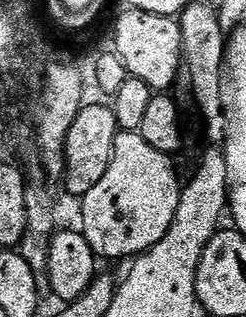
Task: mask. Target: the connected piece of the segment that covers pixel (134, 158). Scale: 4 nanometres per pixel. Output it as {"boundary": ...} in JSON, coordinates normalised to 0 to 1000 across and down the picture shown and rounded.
{"boundary":[[[484,413],[455,511],[423,562],[325,631],[325,729],[358,776],[374,776],[386,811],[415,817],[419,808],[431,820],[496,820],[508,808],[557,814],[683,738],[699,688],[715,688],[715,650],[748,631],[707,511],[650,473],[602,461],[573,413]]]}

